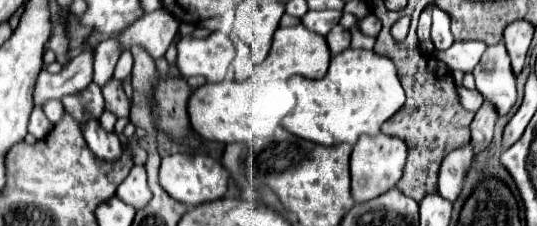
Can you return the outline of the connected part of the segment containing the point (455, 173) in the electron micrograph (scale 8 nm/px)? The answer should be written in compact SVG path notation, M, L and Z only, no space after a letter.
M460 147L458 151L452 151L446 155L440 167L440 177L438 177L438 193L448 199L450 203L456 201L456 197L462 191L462 183L466 179L466 173L472 163L472 147Z

